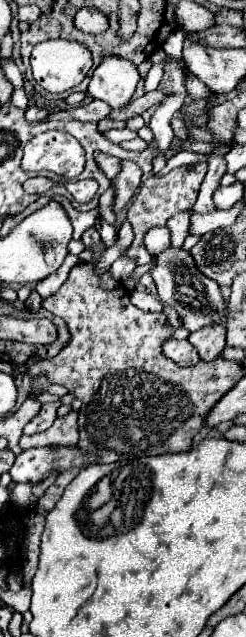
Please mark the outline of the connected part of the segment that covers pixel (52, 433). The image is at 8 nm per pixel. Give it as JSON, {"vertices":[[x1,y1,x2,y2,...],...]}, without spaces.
{"vertices":[[68,412,66,416,60,416,54,420,54,424,40,434,34,436,22,436,20,446,22,448,34,448,34,446,74,446,79,440,78,412]]}

